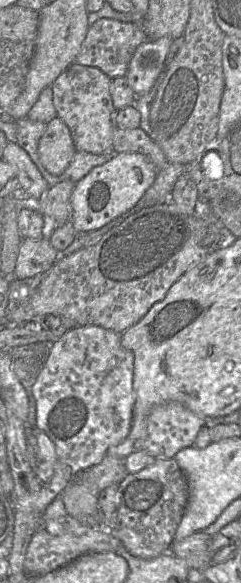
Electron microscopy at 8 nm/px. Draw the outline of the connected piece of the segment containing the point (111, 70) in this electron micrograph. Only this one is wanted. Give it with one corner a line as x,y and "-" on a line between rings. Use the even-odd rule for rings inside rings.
101,18
89,25
75,62
85,66
96,67
111,79
117,76
125,76
136,48
147,39
142,27
134,22

